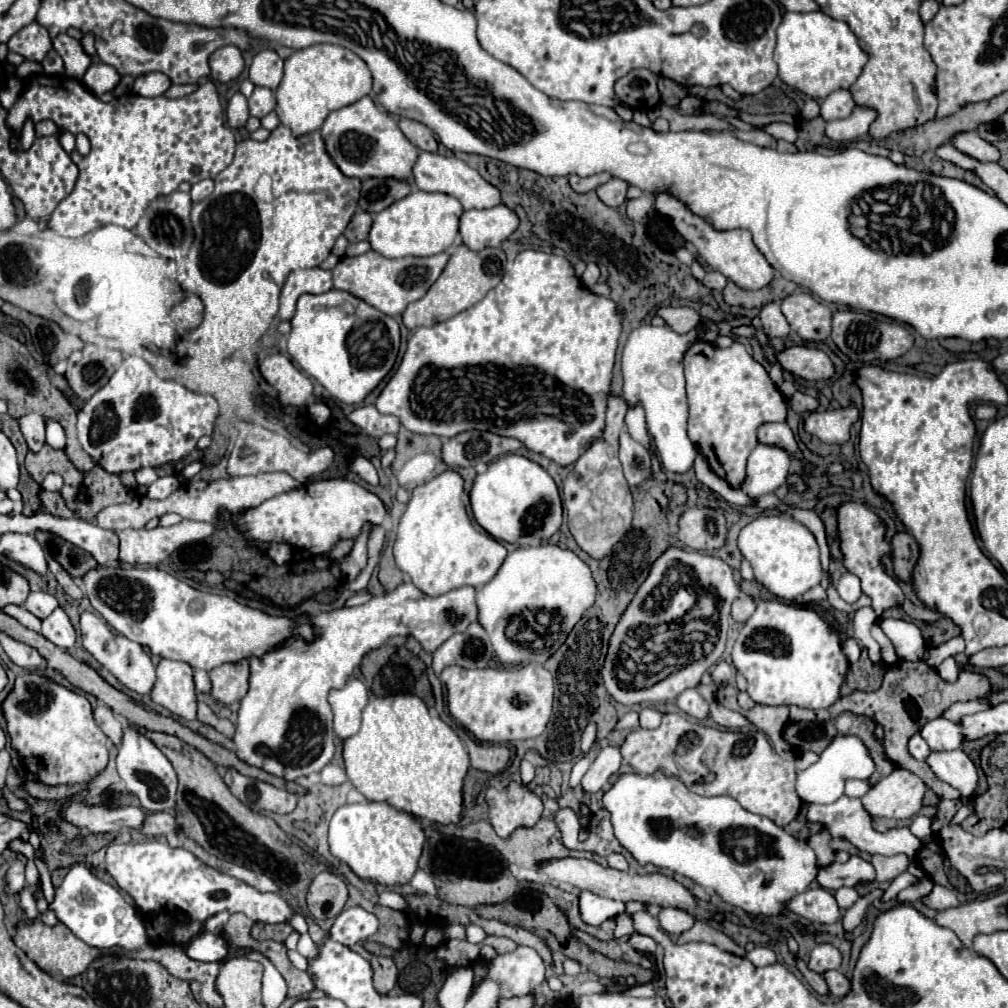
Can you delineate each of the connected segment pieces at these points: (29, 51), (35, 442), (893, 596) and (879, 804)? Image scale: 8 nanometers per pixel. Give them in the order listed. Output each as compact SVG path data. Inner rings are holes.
M31 22L29 26L25 26L23 30L19 30L9 42L7 42L11 52L19 52L21 56L25 56L27 60L37 60L41 62L43 56L49 52L51 48L51 36L49 32L39 26L37 22Z
M39 414L21 416L19 428L31 452L39 452L45 446L45 420Z
M843 502L837 508L837 536L839 536L839 548L843 554L843 566L847 572L855 574L861 580L861 590L871 596L873 600L873 610L875 614L881 614L887 608L893 606L901 606L903 604L903 590L897 584L897 580L893 580L883 566L883 558L885 556L893 556L893 548L891 542L885 538L885 524L881 522L881 518L869 510L865 504L861 502Z
M895 768L861 798L872 817L912 818L922 807L925 784L915 774Z

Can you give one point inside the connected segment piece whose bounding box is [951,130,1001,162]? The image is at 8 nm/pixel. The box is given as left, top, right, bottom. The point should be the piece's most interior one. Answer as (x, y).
(971, 143)

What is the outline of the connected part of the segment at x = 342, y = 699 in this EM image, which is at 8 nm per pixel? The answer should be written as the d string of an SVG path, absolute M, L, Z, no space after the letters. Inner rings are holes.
M349 680L345 688L333 690L329 694L329 704L335 714L333 730L341 740L347 740L359 732L361 712L367 706L367 702L369 694L361 680Z

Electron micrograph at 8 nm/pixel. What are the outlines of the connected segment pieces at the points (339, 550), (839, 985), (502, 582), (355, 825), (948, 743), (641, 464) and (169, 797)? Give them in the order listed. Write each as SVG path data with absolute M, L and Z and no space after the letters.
M341 540L329 554L323 554L323 556L333 558L333 560L341 560L345 554L349 554L351 548L353 548L353 540Z
M831 970L831 972L825 972L823 978L829 984L829 996L831 998L839 998L841 1000L841 998L845 998L851 992L851 980L847 976L843 976L841 972Z
M543 542L539 546L527 546L517 548L507 554L505 562L501 564L499 572L493 576L491 582L487 582L483 588L477 590L477 606L479 606L479 622L487 630L493 650L499 656L503 664L521 664L531 660L531 652L525 652L507 636L507 624L511 622L511 616L517 612L529 610L549 610L549 612L563 612L563 630L559 634L559 640L551 646L551 652L559 648L567 634L573 630L573 626L583 618L583 614L595 604L597 598L597 586L593 580L593 574L589 566L571 550L561 548L551 542Z
M357 788L348 793L347 804L329 822L331 854L345 862L361 880L375 880L375 884L383 886L407 884L413 878L423 842L425 834L411 814L399 812L385 802L373 802Z
M943 716L929 720L921 728L921 736L925 738L931 750L955 750L955 748L961 748L961 742L963 742L963 732L959 724Z
M627 432L619 436L621 448L619 448L619 460L623 464L625 478L629 486L639 486L647 478L651 478L651 460L649 450L643 448L639 442L635 442Z
M127 728L123 734L123 742L117 754L117 772L127 784L127 792L141 800L141 806L147 812L163 812L175 808L175 792L177 792L177 774L171 762L135 728Z

